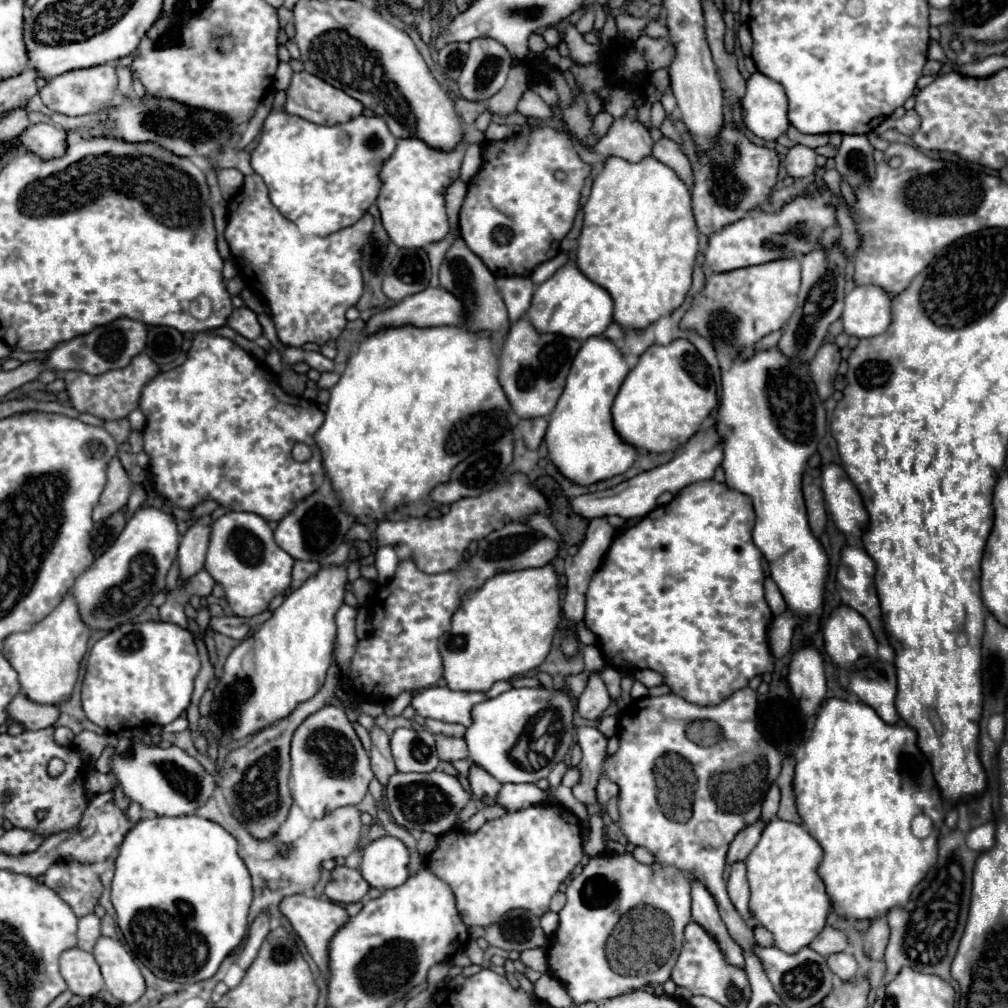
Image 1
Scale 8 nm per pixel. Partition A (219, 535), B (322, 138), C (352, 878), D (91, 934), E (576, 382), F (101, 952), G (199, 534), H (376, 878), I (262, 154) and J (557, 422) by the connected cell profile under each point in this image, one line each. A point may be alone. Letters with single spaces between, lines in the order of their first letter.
A
B I
C
D
E J
F
G
H

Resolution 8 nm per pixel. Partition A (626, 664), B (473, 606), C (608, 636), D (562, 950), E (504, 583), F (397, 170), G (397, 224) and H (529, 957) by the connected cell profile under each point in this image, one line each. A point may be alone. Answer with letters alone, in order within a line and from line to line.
A C
B E
D
F G
H

